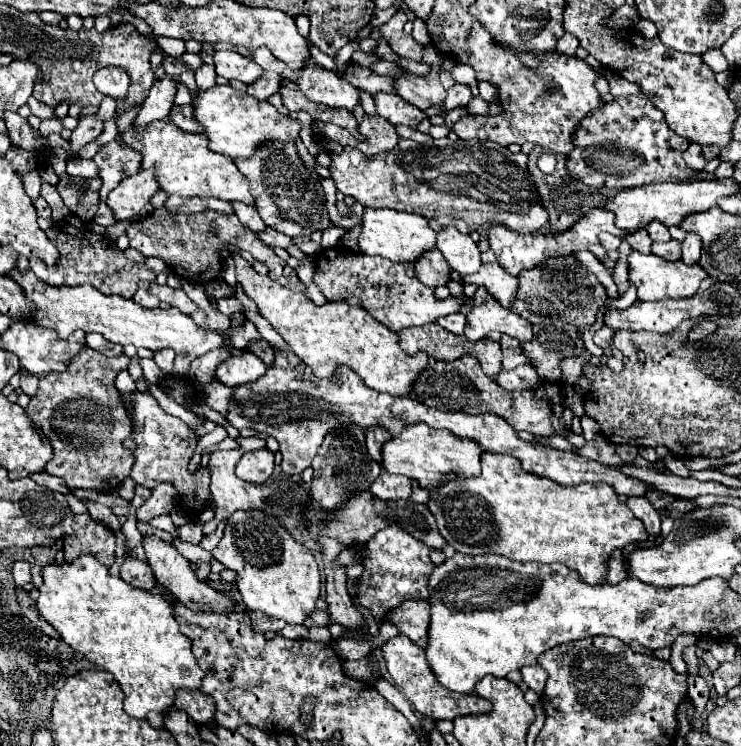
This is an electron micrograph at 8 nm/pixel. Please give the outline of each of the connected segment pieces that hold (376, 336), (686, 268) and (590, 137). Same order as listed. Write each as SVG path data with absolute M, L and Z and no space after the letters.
M229 251L229 255L235 261L237 283L243 287L243 293L257 305L259 315L275 327L275 331L285 339L289 349L307 367L311 367L317 377L331 377L335 365L347 365L371 389L385 391L397 397L409 395L411 383L417 379L417 373L425 369L429 359L423 351L407 355L399 347L397 335L385 329L385 325L381 325L357 305L349 305L347 301L335 301L319 307L303 293L295 293L279 285L269 275L259 275L239 253Z
M629 255L629 283L637 289L639 301L657 301L657 299L677 299L677 297L691 297L699 291L701 281L707 277L699 265L685 265L683 261L669 263L661 261L661 257L653 255Z
M639 95L617 97L611 103L593 109L593 113L585 117L573 131L573 145L575 149L567 155L567 171L573 179L591 187L621 191L633 185L647 185L657 181L687 181L693 177L693 169L689 169L683 161L683 153L687 151L689 141L673 133L669 125L665 125L661 111L653 109L653 105L649 105L649 101Z

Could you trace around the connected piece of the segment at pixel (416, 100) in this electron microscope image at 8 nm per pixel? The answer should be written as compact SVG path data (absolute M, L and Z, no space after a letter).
M431 43L423 47L423 63L431 67L427 75L417 77L407 71L401 77L393 77L395 93L419 109L441 105L445 101L445 89L439 81L439 53Z

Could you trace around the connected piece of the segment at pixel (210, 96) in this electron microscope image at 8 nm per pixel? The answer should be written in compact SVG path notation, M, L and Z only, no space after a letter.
M229 85L199 89L193 101L193 119L205 129L209 149L227 157L249 157L263 141L295 143L301 129L297 119L281 115L271 103L249 97L245 91L235 91Z

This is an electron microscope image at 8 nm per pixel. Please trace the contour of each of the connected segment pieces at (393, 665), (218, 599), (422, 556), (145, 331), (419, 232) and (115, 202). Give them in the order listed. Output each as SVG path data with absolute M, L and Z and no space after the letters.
M397 635L391 641L387 641L383 647L383 659L387 663L387 671L393 677L395 685L399 689L403 689L405 697L411 701L411 705L415 709L419 709L421 715L437 721L437 719L455 719L461 715L479 715L479 713L489 713L491 711L491 701L477 697L475 693L453 693L449 689L445 689L437 677L433 677L433 671L429 669L429 663L425 661L425 653L423 649L417 649L417 645L413 645L413 641L409 641L409 637L405 635Z
M143 535L143 549L147 555L147 563L151 565L151 569L155 573L155 579L161 585L165 585L177 597L177 601L181 601L185 607L195 609L195 611L203 611L203 613L209 613L209 611L229 613L229 611L233 611L233 601L227 595L211 589L207 583L199 581L195 577L195 573L189 569L187 559L171 543L159 539L157 535Z
M389 525L381 529L373 539L367 543L367 553L363 559L363 575L361 581L357 579L359 591L357 601L367 607L373 617L381 623L381 613L401 605L409 599L427 600L429 598L428 579L433 571L433 563L429 559L429 547L397 525Z
M13 269L7 273L9 279L13 279L15 283L21 285L21 289L25 291L25 297L35 303L35 311L33 311L33 323L41 325L41 327L47 327L47 329L53 329L59 333L61 339L67 339L75 329L83 329L85 333L101 333L107 341L111 343L119 343L119 345L133 345L133 347L145 347L145 349L151 349L151 351L159 351L159 349L165 349L165 347L171 347L177 357L175 357L175 375L187 375L189 373L189 363L199 357L199 355L205 355L207 351L213 351L213 349L219 349L223 345L223 339L211 331L211 329L199 329L185 313L181 313L177 307L171 307L171 309L145 309L141 305L137 305L133 299L125 299L121 295L103 295L99 289L91 287L91 285L77 285L77 287L51 287L43 281L39 281L31 271L25 271L21 273L19 269Z
M365 209L361 217L359 247L365 255L379 255L389 261L415 261L421 253L435 245L435 231L427 219L395 209Z
M139 171L131 177L125 177L107 197L107 205L113 211L117 221L133 219L139 215L143 205L159 191L159 185L149 171Z

